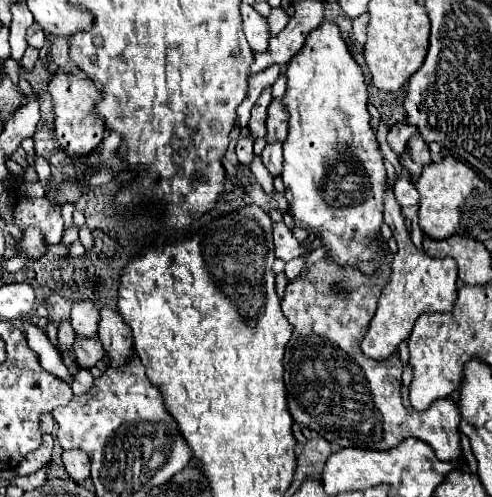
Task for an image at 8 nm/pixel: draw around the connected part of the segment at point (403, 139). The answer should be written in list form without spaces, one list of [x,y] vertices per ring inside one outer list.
[[[396,123],[390,127],[390,133],[388,133],[388,143],[390,147],[396,151],[396,155],[402,155],[402,151],[406,149],[406,143],[412,135],[416,135],[418,129],[414,125],[408,125],[408,123]]]

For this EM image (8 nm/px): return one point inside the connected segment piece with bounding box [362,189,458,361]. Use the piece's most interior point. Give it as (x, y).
(418, 284)

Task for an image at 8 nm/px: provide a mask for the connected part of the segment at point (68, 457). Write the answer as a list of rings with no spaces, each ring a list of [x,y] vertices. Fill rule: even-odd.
[[[64,451],[62,453],[62,461],[64,461],[64,467],[68,471],[68,475],[74,479],[74,481],[84,481],[90,477],[90,461],[88,461],[88,453],[84,451]]]

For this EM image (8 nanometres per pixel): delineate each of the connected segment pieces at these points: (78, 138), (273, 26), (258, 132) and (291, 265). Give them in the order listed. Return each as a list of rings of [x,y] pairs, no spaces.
[[[58,73],[50,77],[48,93],[52,97],[54,107],[54,133],[60,147],[68,155],[86,155],[96,149],[104,137],[104,119],[94,113],[96,103],[100,101],[100,89],[86,77],[76,77],[70,73]]]
[[[272,9],[272,13],[268,15],[268,31],[272,35],[278,35],[288,23],[288,13],[284,9]]]
[[[272,87],[264,89],[264,93],[258,97],[258,101],[252,107],[252,115],[248,119],[248,129],[252,133],[252,139],[266,137],[266,107],[270,105],[270,91]]]
[[[296,257],[296,259],[292,259],[292,261],[288,261],[286,263],[286,277],[292,281],[292,279],[296,279],[300,273],[302,273],[302,269],[304,269],[304,263],[306,263],[306,259],[304,257]]]

